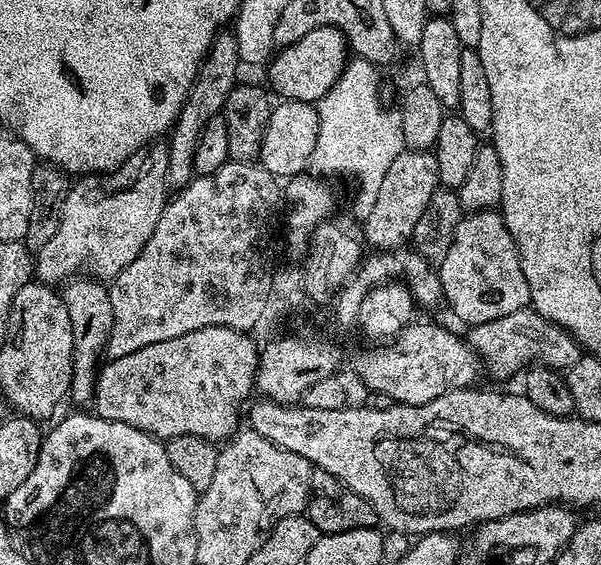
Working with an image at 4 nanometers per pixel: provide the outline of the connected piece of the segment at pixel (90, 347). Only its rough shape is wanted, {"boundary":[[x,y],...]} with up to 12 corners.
{"boundary":[[75,277],[60,294],[72,321],[70,395],[89,404],[114,328],[110,288]]}

